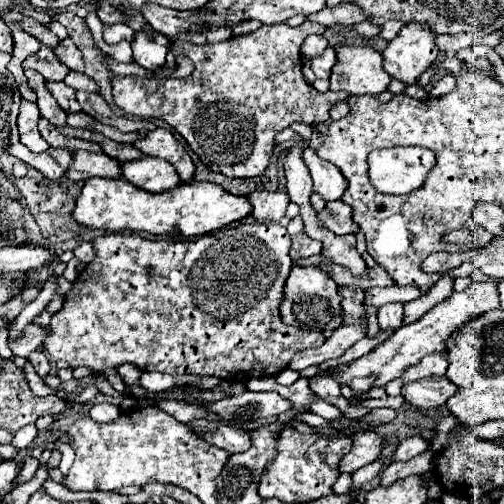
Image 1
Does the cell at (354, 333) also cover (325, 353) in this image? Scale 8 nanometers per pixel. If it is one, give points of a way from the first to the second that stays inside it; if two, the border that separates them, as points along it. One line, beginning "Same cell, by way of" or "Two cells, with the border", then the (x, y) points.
Same cell, by way of (333, 345)

